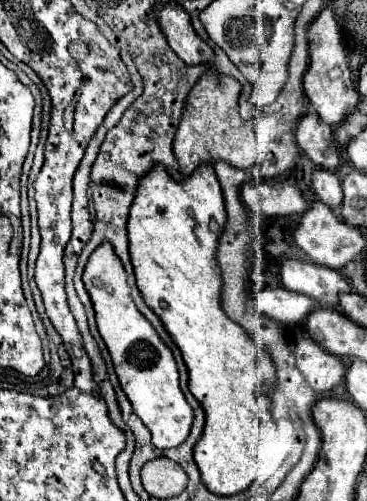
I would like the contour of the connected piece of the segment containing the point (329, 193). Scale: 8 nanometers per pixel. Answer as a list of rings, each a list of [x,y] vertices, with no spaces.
[[[317,170],[313,174],[313,188],[315,188],[315,194],[319,196],[319,200],[323,204],[327,204],[329,208],[341,206],[343,192],[341,192],[341,180],[337,178],[337,174]]]

